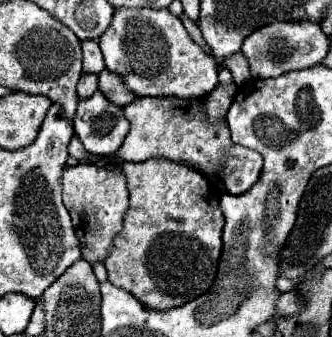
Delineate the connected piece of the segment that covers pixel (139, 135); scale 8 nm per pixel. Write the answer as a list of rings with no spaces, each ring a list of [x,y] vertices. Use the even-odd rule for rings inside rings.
[[[139,98],[127,104],[125,116],[131,122],[131,130],[117,152],[119,160],[143,162],[155,156],[163,156],[181,164],[199,166],[203,172],[215,176],[227,146],[231,144],[229,128],[223,122],[209,124],[201,110],[201,100],[177,100],[177,98]]]

